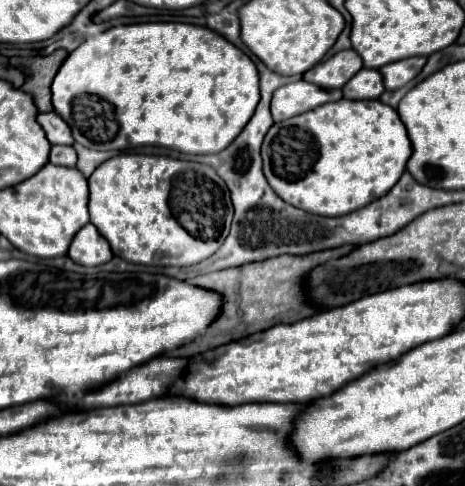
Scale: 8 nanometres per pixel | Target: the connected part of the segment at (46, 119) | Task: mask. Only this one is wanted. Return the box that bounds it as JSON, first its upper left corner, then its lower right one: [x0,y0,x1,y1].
[37,112,73,144]

